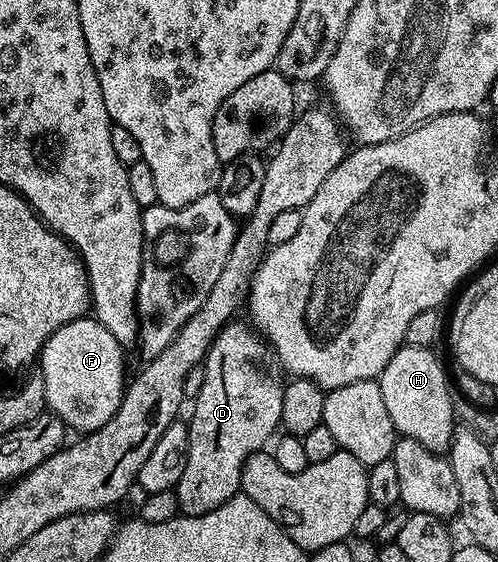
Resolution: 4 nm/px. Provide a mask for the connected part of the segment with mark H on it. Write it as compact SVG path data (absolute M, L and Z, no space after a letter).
M404 345L393 353L389 365L377 376L377 382L396 432L429 451L443 453L455 438L457 420L451 404L453 387L447 384L447 371L435 353L430 347Z

